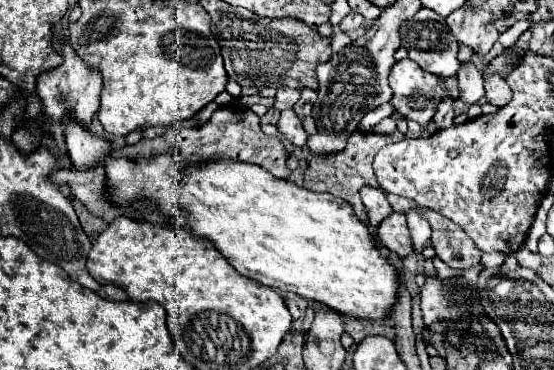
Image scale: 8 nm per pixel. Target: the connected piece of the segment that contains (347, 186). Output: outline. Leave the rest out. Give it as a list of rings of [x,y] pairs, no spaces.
[[[352,132],[348,136],[348,142],[346,142],[346,148],[342,152],[336,152],[336,154],[326,154],[326,156],[314,156],[310,162],[308,162],[308,170],[304,174],[304,186],[308,190],[314,190],[314,192],[330,192],[342,200],[346,200],[352,208],[354,208],[354,214],[366,224],[368,232],[374,236],[374,240],[378,240],[376,236],[376,228],[368,222],[368,216],[366,216],[366,210],[364,210],[364,204],[358,196],[358,190],[366,184],[370,186],[378,186],[378,182],[374,180],[374,172],[372,172],[372,154],[370,154],[370,134],[362,134],[362,132]]]

